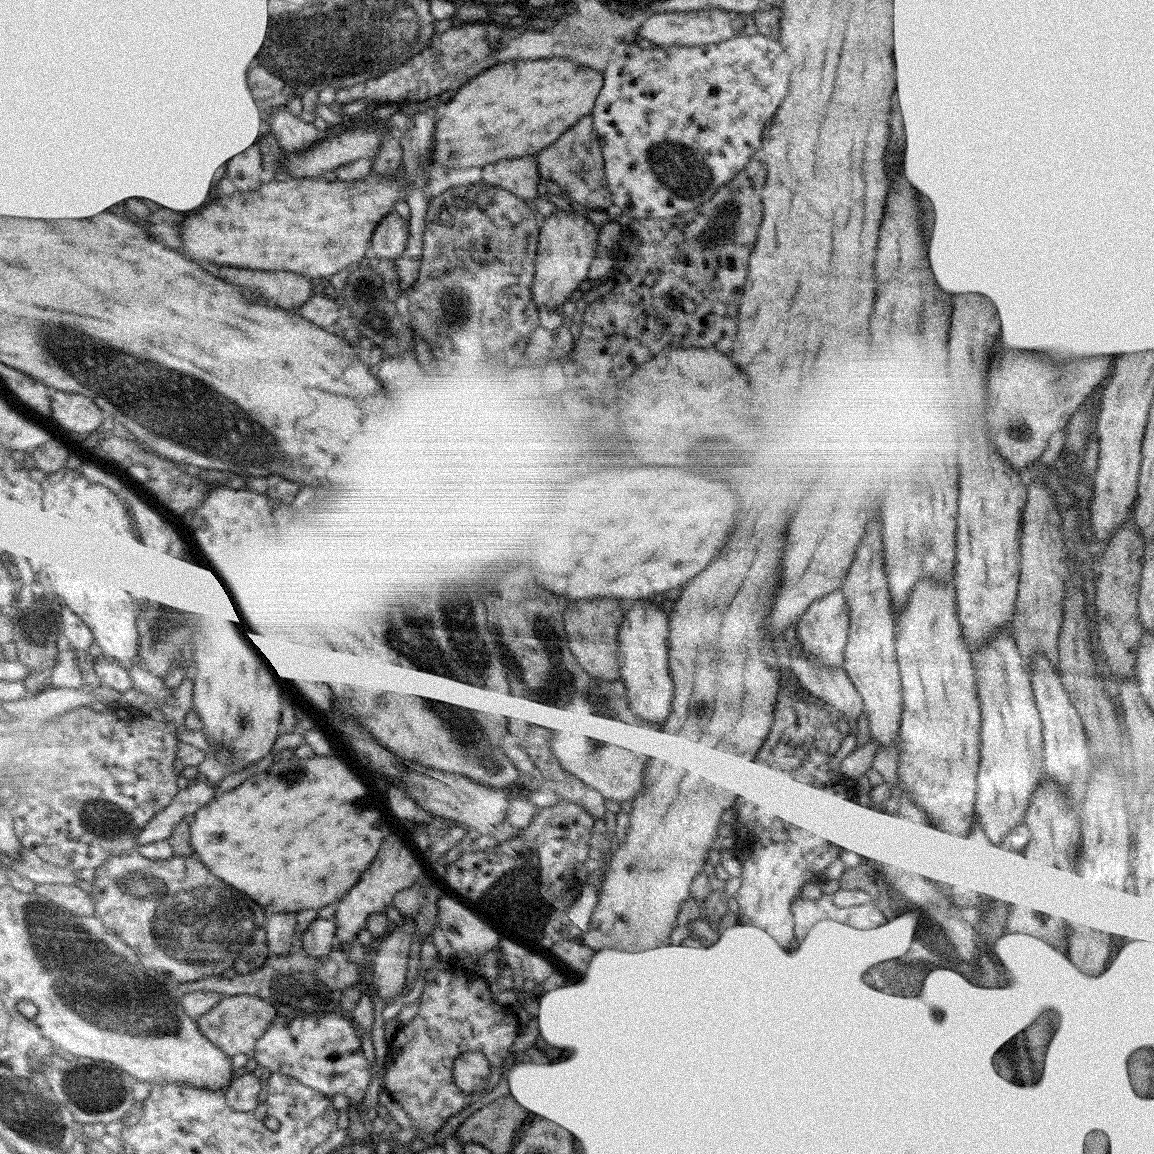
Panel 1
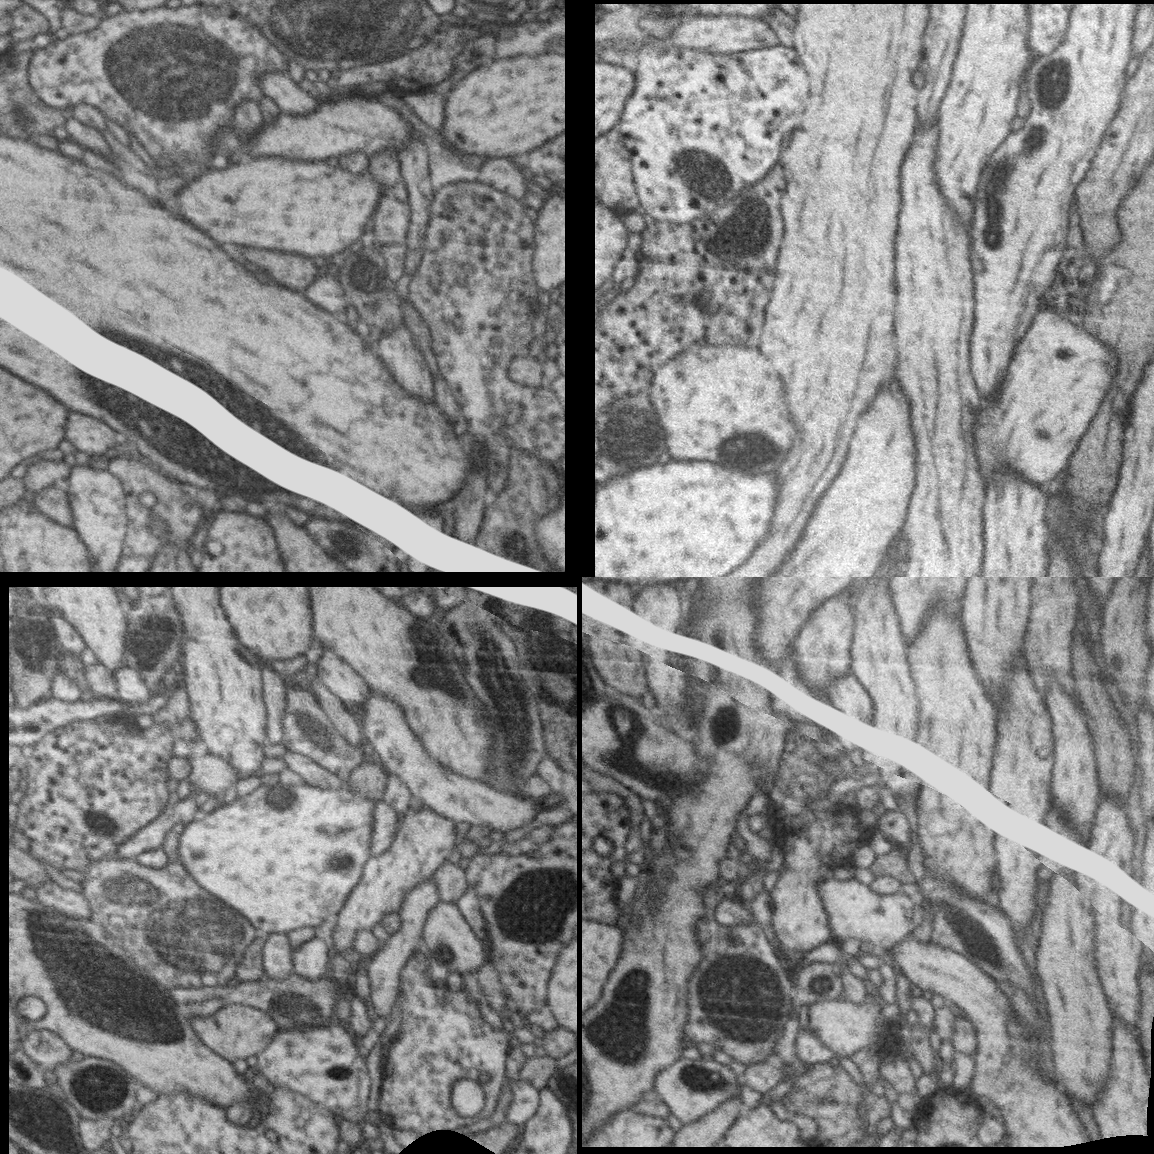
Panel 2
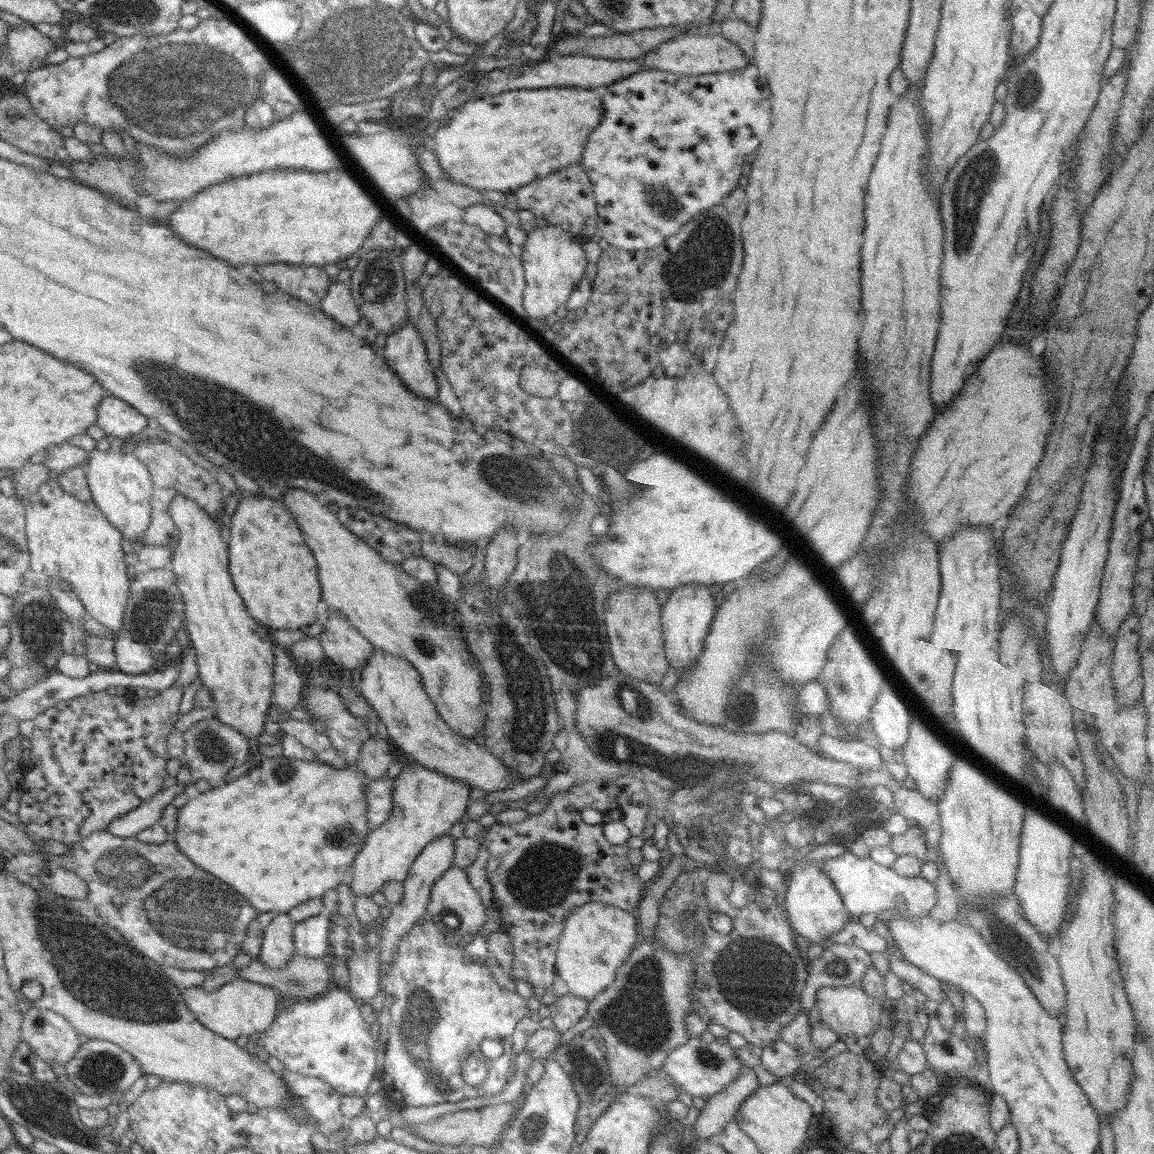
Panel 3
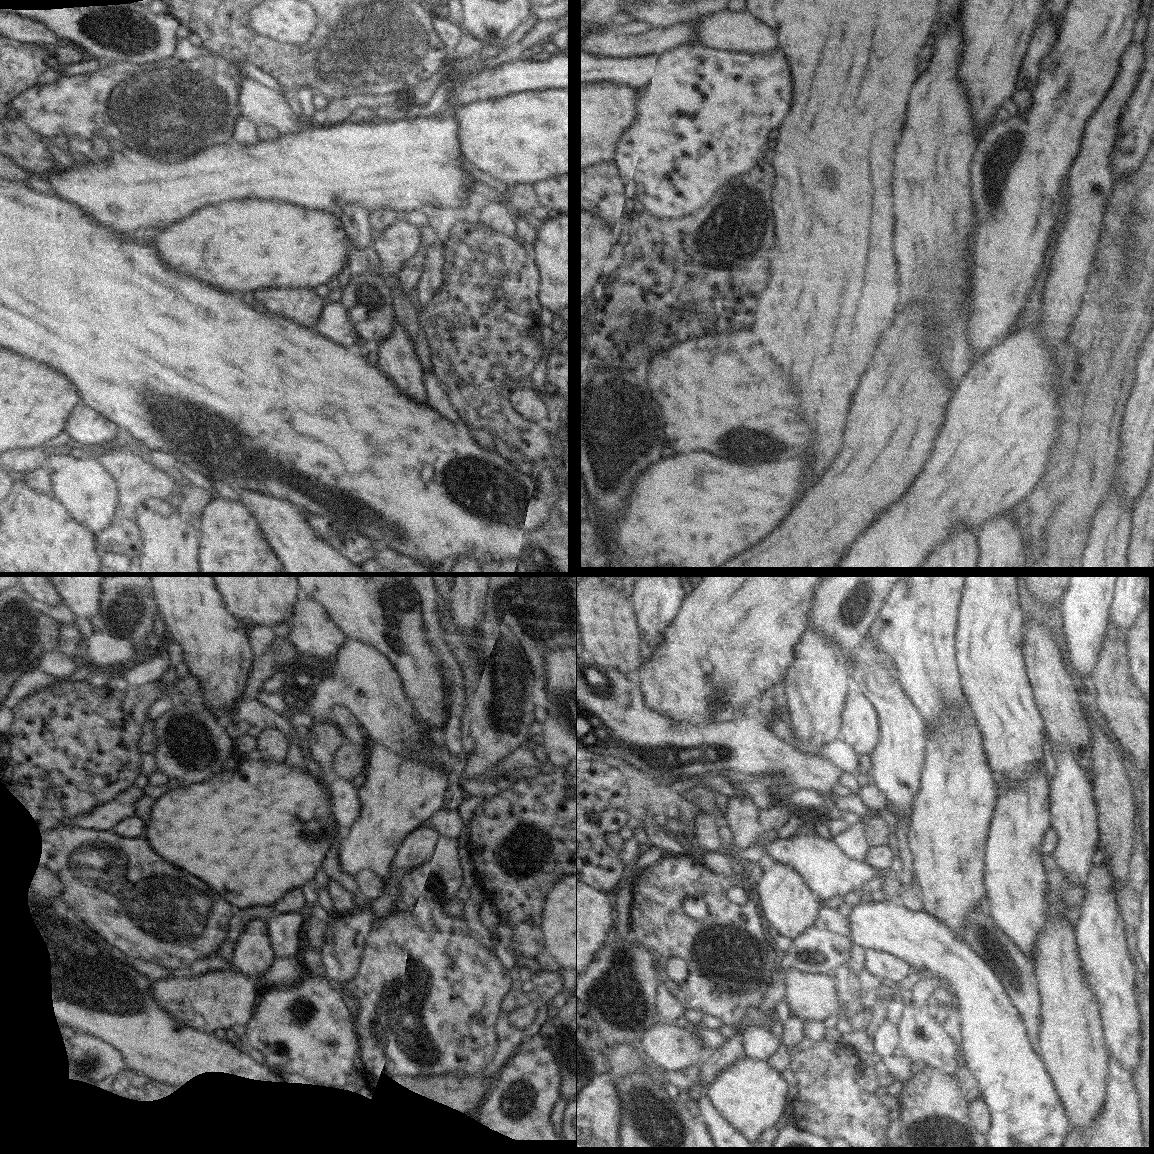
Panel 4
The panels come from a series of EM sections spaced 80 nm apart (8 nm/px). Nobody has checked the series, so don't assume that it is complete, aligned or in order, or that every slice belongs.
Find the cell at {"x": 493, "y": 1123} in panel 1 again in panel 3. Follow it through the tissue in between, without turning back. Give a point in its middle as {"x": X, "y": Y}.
{"x": 478, "y": 1126}

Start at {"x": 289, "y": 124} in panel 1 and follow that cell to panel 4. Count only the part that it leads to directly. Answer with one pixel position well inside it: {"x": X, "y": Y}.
{"x": 261, "y": 105}

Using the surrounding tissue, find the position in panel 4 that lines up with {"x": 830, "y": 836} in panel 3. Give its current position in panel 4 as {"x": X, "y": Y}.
{"x": 800, "y": 826}

